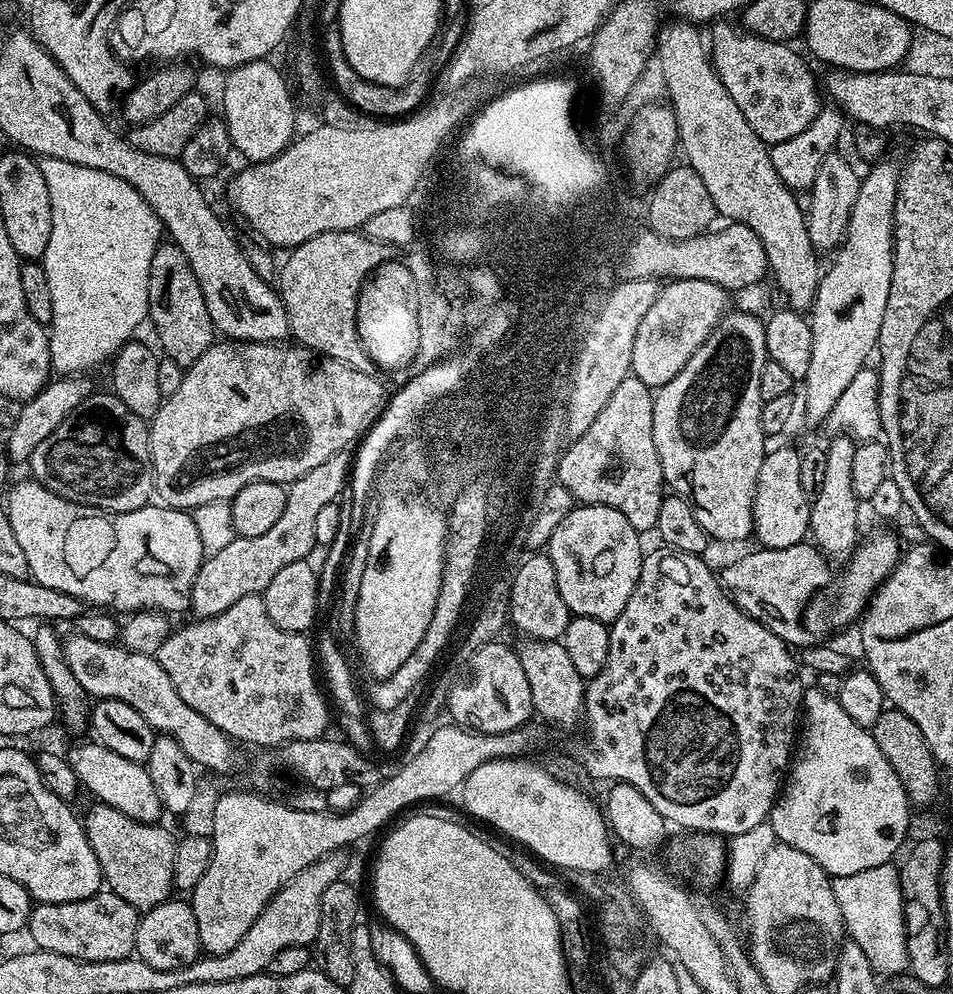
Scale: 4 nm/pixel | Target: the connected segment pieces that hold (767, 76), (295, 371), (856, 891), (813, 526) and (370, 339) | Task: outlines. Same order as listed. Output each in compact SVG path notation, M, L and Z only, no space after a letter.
M728 22L711 25L710 59L722 86L730 90L730 98L738 102L738 110L750 122L750 130L769 146L794 138L814 121L822 101L816 80L808 64L787 43L767 40L738 30Z
M224 338L219 342L212 343L206 350L206 354L202 354L202 358L198 358L198 362L194 362L189 368L184 369L182 386L178 386L178 390L174 390L174 394L166 397L159 410L150 417L148 424L148 445L152 459L154 492L157 497L161 496L159 499L167 507L191 510L202 506L205 502L218 502L219 500L231 502L238 494L238 490L242 490L259 480L285 486L293 484L298 478L302 478L302 474L314 470L314 466L322 466L322 462L326 462L326 458L345 451L349 447L347 444L354 443L353 445L355 445L379 419L384 412L385 404L381 401L379 385L368 380L372 372L354 370L349 364L343 364L329 356L322 356L319 352L309 352L303 346L287 348L288 346L284 342L263 344L253 340Z
M889 862L858 870L858 874L834 876L832 889L834 898L838 898L838 910L842 910L847 939L858 942L858 947L862 949L862 954L866 954L877 977L905 975L908 972L908 955L899 867Z
M840 434L836 441L826 448L826 479L822 481L822 490L811 497L810 533L811 543L815 544L825 557L847 557L858 542L856 531L860 528L860 512L854 494L854 484L850 482L850 466L854 466L854 450L856 444L847 435Z
M391 260L382 265L378 278L369 277L360 290L356 304L356 329L364 352L383 371L406 368L418 352L417 282L403 261Z

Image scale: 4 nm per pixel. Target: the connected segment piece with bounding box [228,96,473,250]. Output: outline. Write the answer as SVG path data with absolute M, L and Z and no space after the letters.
M448 96L437 104L431 104L391 122L373 122L370 130L338 130L325 124L315 126L305 136L297 135L273 160L244 166L248 168L242 169L228 184L228 200L236 207L237 214L244 216L245 222L261 236L257 237L276 250L297 248L318 234L363 229L365 222L374 218L374 214L399 204L406 205L407 195L429 171L428 163L439 154L448 135L452 131L455 133L473 111L472 100L468 96Z

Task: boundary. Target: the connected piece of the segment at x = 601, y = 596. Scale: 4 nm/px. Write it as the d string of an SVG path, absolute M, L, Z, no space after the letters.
M580 504L573 507L572 512L566 514L566 518L562 518L562 522L558 522L558 530L554 530L554 534L548 539L546 554L554 562L554 574L558 578L558 590L562 594L562 602L566 602L572 616L598 618L602 623L611 625L612 621L618 618L618 614L622 614L626 602L630 602L630 594L634 594L634 586L638 582L638 574L642 570L642 562L645 558L645 553L640 552L640 540L642 540L641 533L636 532L634 526L630 526L630 522L626 522L626 518L622 518L622 514L618 514L618 510L601 504Z

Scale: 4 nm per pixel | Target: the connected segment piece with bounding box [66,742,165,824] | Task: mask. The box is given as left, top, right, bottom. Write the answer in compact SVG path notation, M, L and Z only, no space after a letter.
M99 742L67 749L66 755L83 791L88 791L99 803L109 804L114 810L122 810L126 818L147 824L155 824L161 819L159 816L165 815L164 803L158 798L158 790L154 790L154 782L150 782L150 774L143 763L122 758Z

